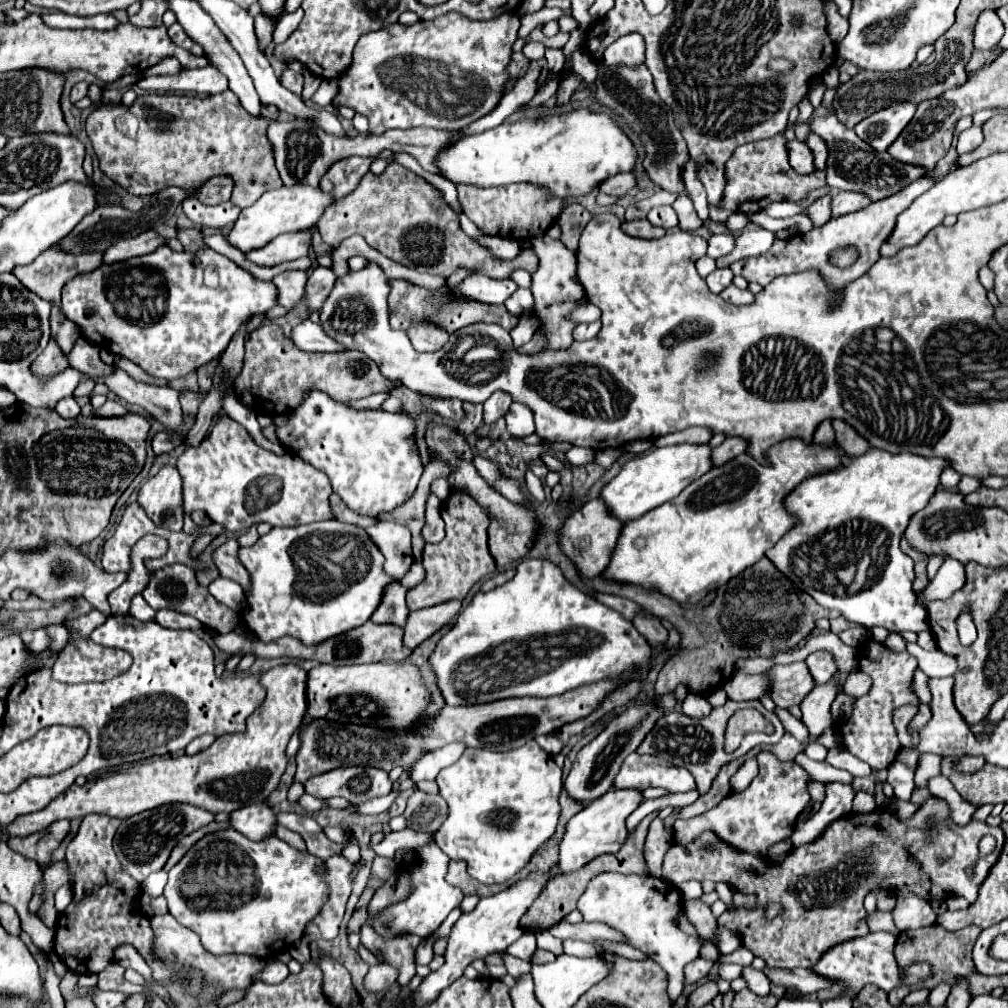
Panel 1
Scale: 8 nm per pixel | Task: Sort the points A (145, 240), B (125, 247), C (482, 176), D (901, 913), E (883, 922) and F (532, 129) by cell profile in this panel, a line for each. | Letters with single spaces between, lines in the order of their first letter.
A B
C F
D
E

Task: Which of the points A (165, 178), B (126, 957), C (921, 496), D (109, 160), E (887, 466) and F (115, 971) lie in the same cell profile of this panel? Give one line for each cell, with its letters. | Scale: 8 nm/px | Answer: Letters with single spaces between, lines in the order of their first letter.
A D
B
C E
F

